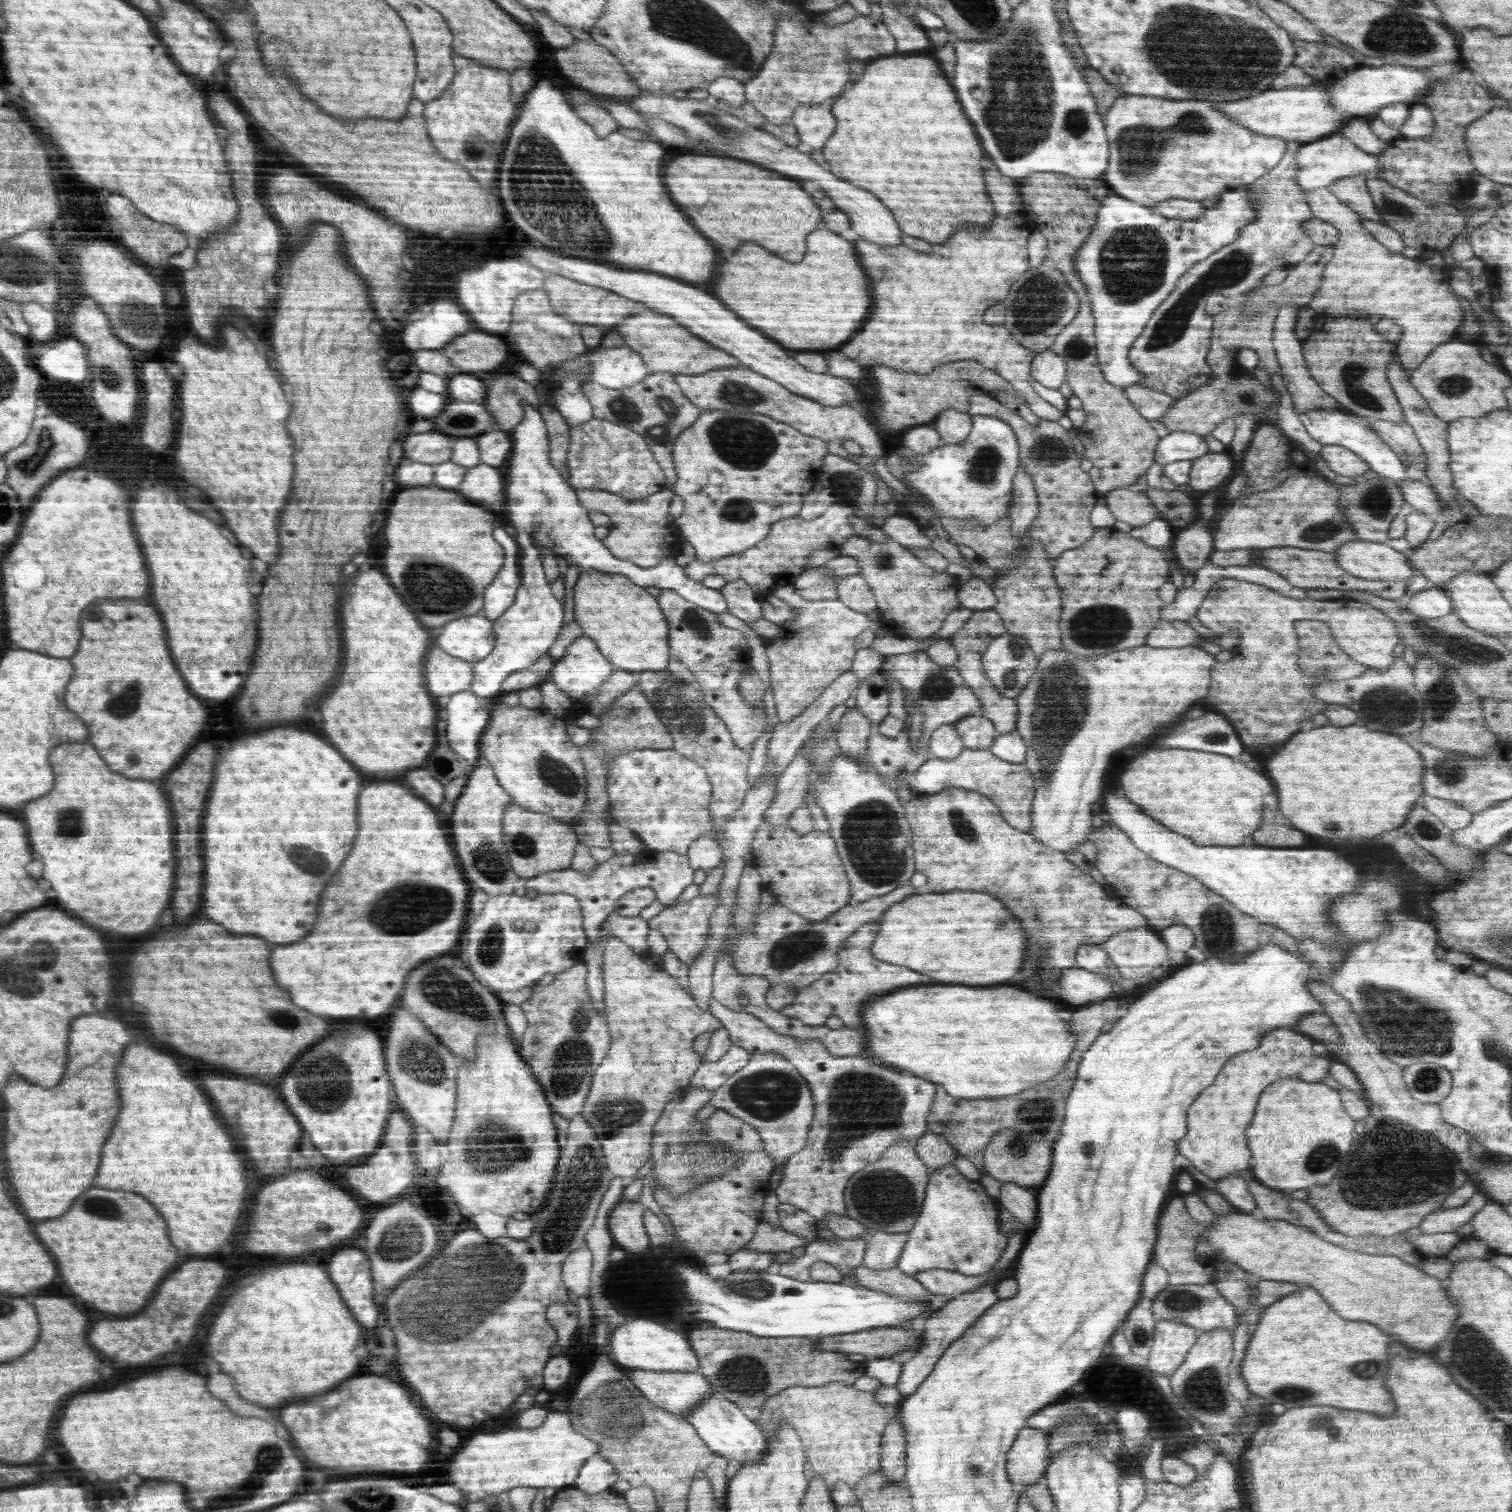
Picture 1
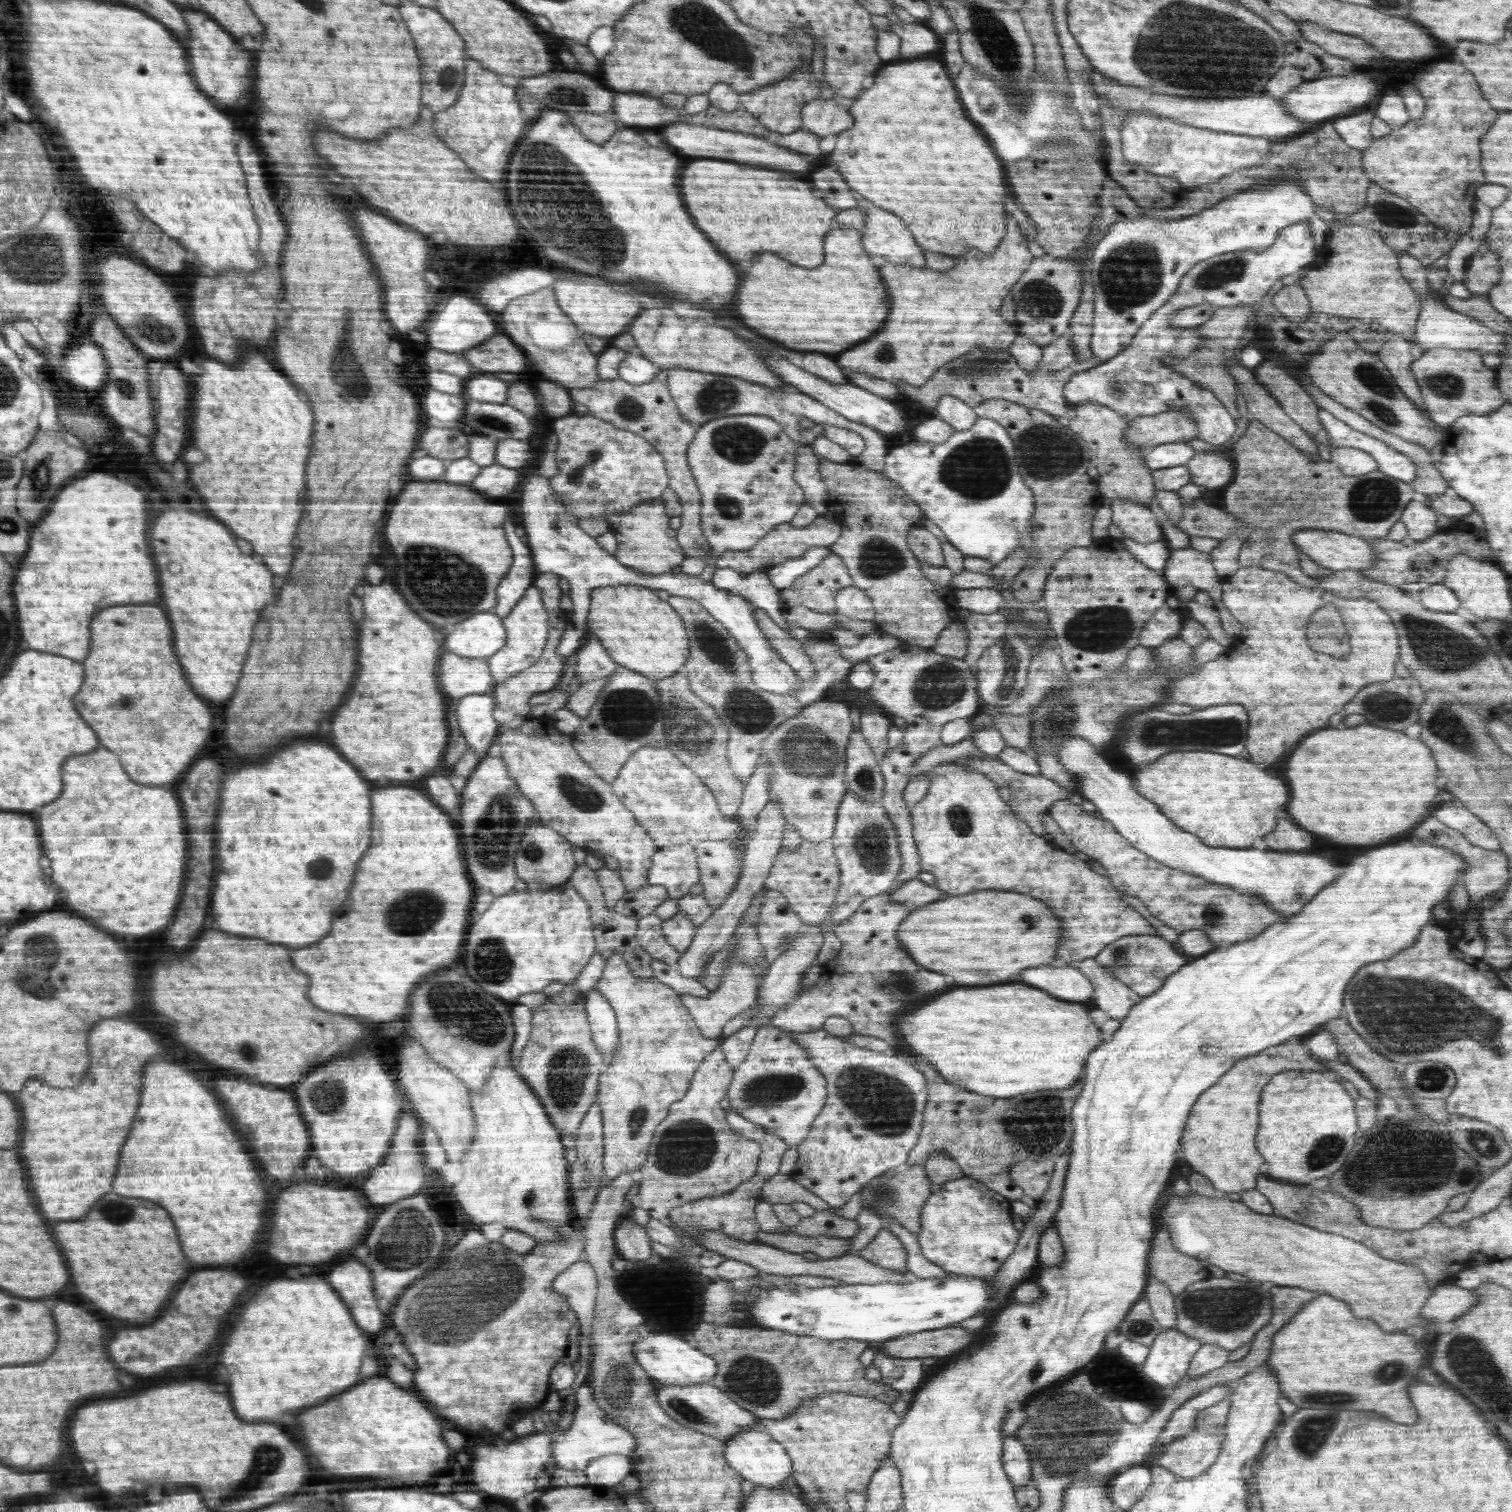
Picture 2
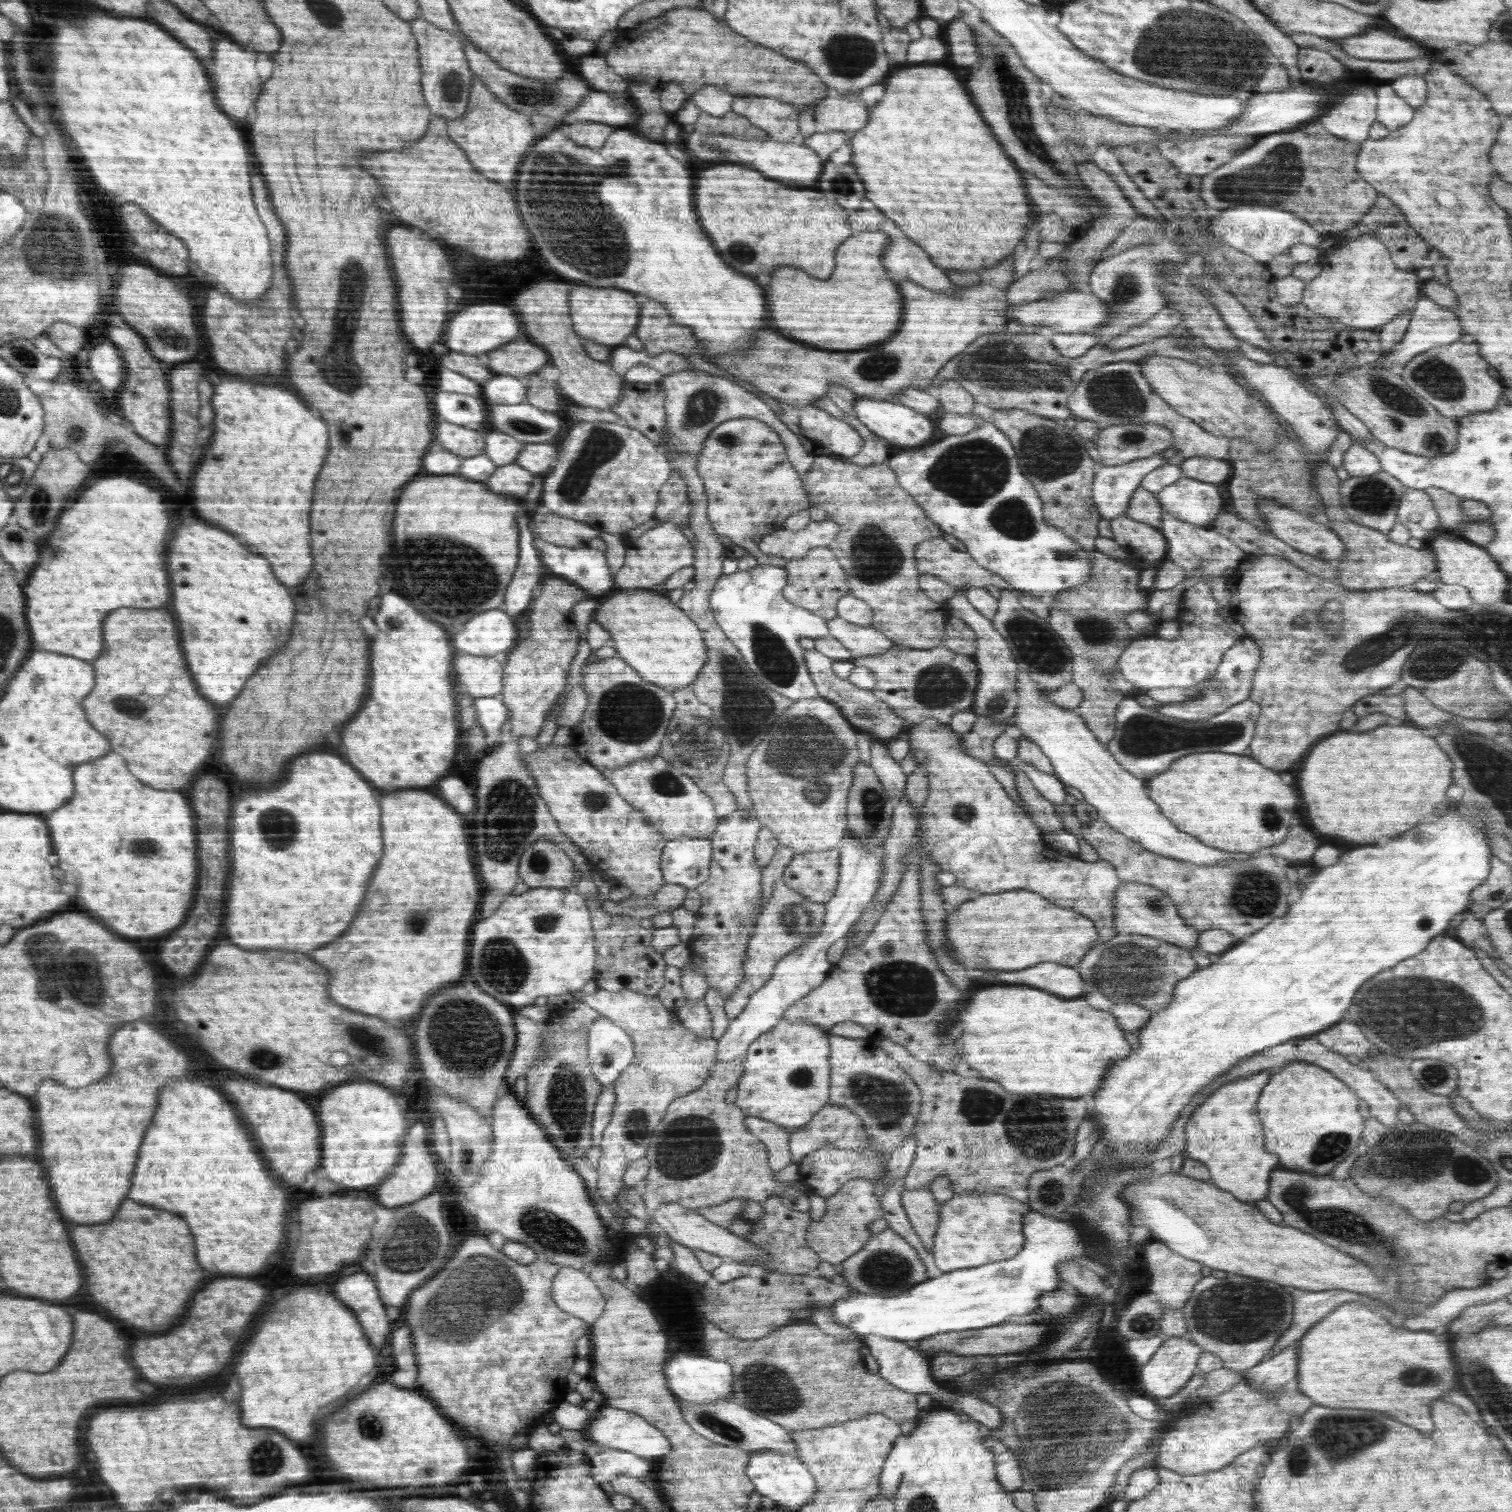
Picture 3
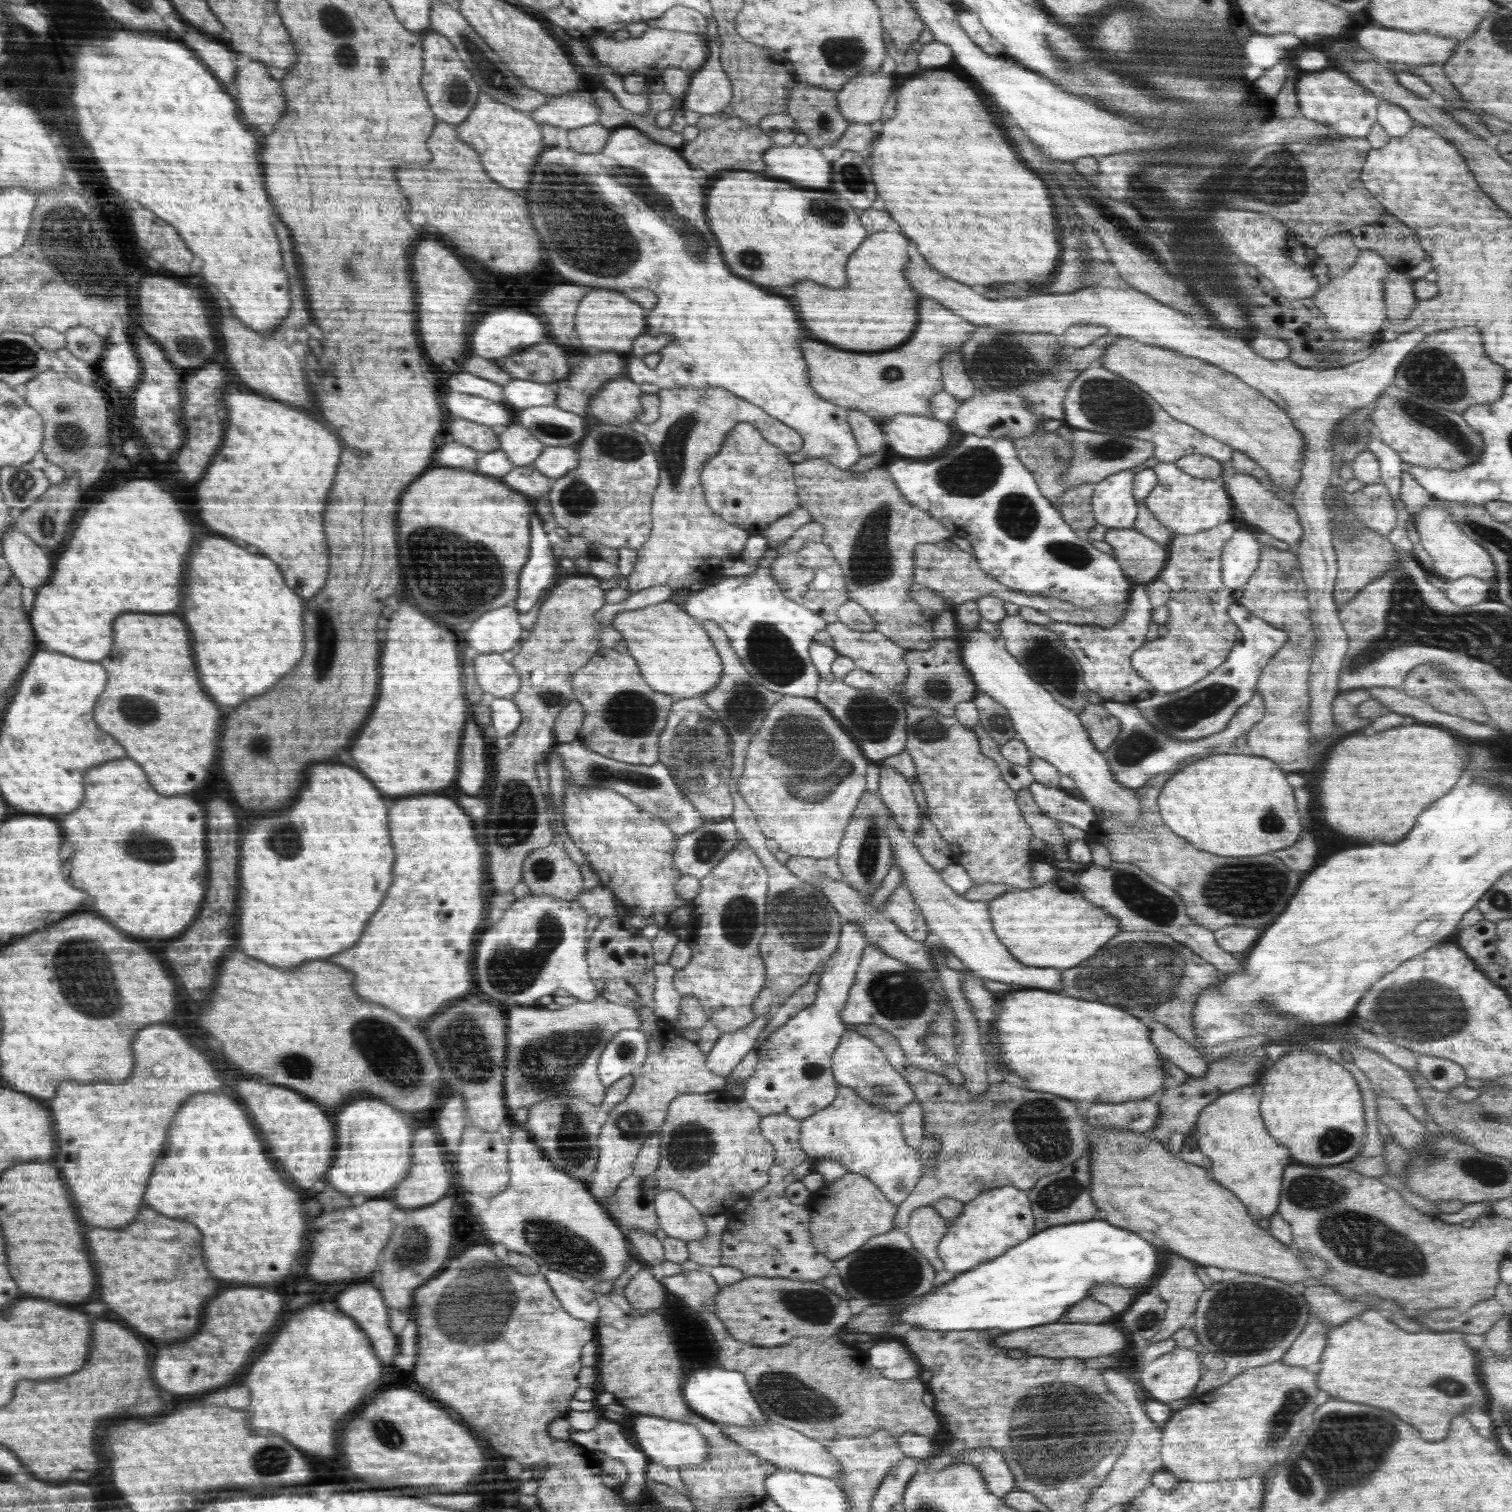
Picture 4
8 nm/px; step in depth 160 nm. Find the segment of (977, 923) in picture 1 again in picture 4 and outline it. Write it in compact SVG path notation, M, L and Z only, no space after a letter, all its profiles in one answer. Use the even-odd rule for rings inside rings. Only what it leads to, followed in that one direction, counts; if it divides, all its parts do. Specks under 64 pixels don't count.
M1048 881L1038 888L1005 892L989 901L988 910L998 940L1026 966L1072 968L1120 932L1117 918L1088 902L1082 892L1059 882Z

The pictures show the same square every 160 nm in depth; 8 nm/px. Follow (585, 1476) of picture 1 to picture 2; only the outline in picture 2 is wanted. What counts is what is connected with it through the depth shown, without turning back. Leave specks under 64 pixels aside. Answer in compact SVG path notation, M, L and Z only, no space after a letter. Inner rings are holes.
M620 1454L606 1455L606 1458L590 1461L589 1465L583 1470L588 1479L588 1486L600 1484L608 1488L618 1486L631 1472L629 1458Z

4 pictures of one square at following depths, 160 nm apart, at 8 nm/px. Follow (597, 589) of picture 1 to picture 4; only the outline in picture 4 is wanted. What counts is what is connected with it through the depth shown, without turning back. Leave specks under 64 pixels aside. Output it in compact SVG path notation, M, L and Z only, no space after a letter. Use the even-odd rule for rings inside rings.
M668 600L638 610L625 610L616 614L611 620L611 626L622 634L627 652L637 659L641 674L655 691L683 699L702 697L710 689L716 688L723 669L716 648L701 623L676 603Z

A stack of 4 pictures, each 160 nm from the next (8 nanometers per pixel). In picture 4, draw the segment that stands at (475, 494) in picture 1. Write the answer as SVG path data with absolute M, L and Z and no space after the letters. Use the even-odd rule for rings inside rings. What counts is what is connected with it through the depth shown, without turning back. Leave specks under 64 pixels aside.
M533 463L514 467L503 479L514 490L532 497L546 496L556 482L555 478L544 476Z

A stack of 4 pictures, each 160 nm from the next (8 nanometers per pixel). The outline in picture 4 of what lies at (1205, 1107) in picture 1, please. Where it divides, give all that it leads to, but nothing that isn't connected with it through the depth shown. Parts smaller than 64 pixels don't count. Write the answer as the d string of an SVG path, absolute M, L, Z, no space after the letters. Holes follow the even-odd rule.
M1248 1085L1216 1097L1200 1111L1193 1131L1197 1135L1197 1147L1212 1161L1210 1176L1246 1206L1257 1225L1259 1220L1272 1218L1277 1212L1284 1169L1294 1164L1290 1150L1272 1140L1264 1128L1258 1110L1260 1086Z

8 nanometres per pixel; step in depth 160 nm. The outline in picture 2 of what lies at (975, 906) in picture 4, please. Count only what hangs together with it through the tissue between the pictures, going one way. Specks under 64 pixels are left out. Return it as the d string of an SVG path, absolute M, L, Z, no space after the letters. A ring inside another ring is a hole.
M1038 966L1021 972L1022 982L1032 984L1040 990L1048 990L1047 994L1052 994L1060 1000L1068 1002L1084 1002L1093 998L1094 990L1089 978L1072 966Z

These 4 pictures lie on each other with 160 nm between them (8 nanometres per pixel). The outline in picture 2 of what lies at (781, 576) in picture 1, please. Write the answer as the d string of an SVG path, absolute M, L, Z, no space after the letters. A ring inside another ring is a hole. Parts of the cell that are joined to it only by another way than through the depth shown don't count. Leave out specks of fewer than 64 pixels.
M818 516L808 526L797 527L792 523L785 523L778 525L774 530L768 533L764 538L761 538L752 549L745 551L726 551L721 554L717 559L717 568L732 568L739 573L745 573L745 575L752 574L761 570L763 566L770 564L770 567L784 564L793 558L804 556L810 549L818 547L830 547L838 540L840 540L841 533L845 529L840 521L826 520L826 518Z

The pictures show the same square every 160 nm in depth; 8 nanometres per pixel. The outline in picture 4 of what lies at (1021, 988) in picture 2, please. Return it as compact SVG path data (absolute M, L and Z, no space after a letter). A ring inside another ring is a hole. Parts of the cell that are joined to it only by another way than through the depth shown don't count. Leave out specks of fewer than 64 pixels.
M1018 989L1011 993L999 995L1002 1004L993 1022L995 1033L989 1040L998 1042L1001 1050L1001 1062L1006 1068L1026 1078L1025 1086L1032 1090L1042 1090L1065 1099L1087 1101L1092 1103L1119 1103L1156 1099L1164 1090L1166 1073L1158 1054L1161 1052L1153 1045L1149 1037L1148 1021L1122 1012L1118 1007L1098 1001L1076 999L1041 989Z

